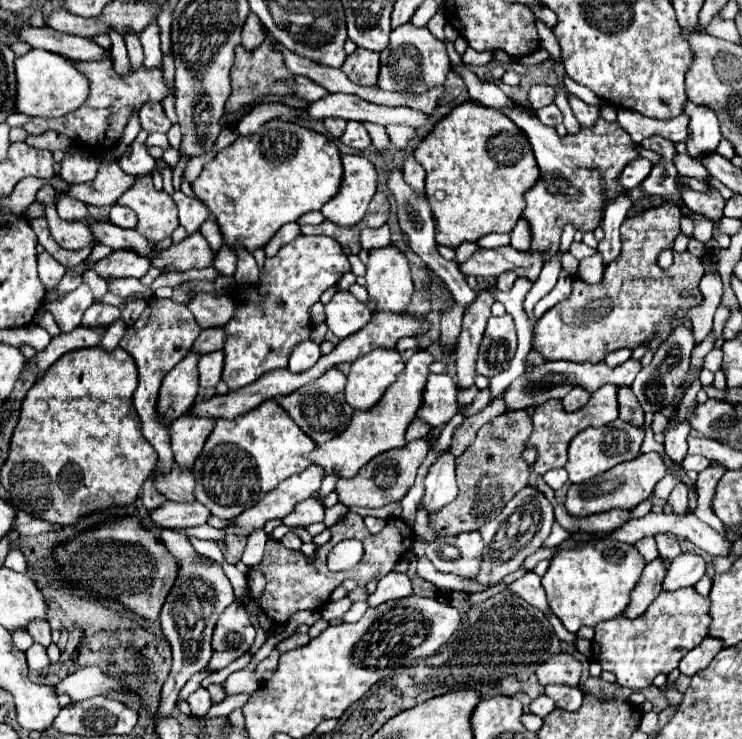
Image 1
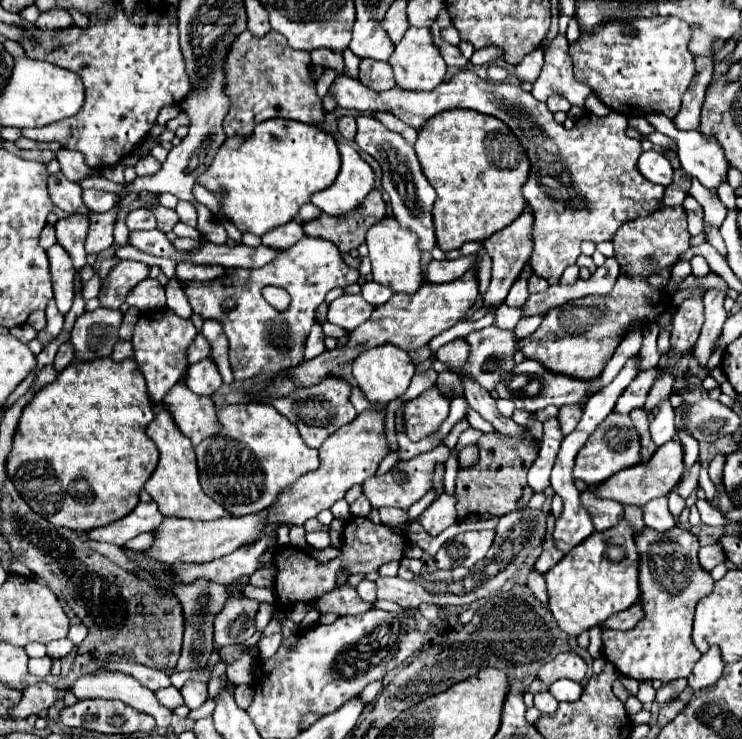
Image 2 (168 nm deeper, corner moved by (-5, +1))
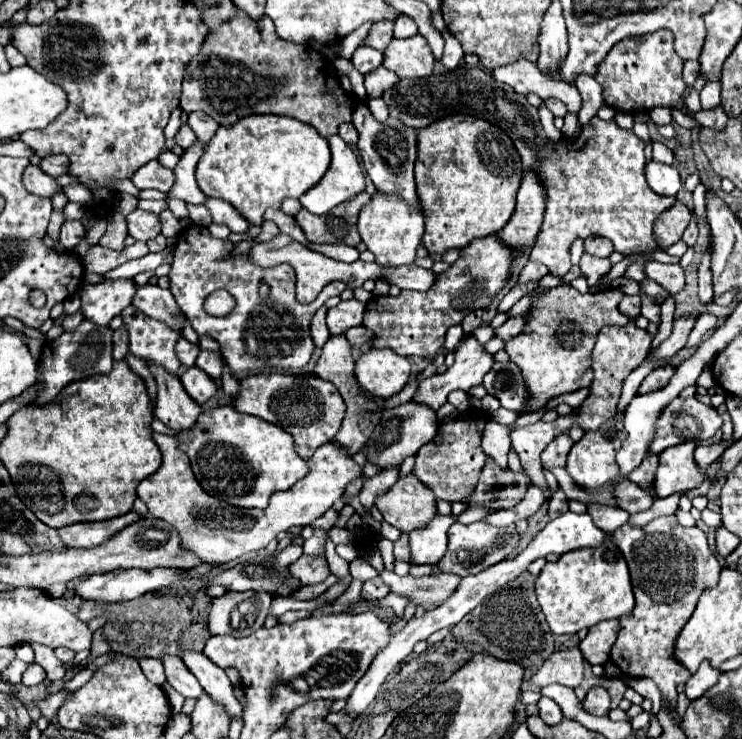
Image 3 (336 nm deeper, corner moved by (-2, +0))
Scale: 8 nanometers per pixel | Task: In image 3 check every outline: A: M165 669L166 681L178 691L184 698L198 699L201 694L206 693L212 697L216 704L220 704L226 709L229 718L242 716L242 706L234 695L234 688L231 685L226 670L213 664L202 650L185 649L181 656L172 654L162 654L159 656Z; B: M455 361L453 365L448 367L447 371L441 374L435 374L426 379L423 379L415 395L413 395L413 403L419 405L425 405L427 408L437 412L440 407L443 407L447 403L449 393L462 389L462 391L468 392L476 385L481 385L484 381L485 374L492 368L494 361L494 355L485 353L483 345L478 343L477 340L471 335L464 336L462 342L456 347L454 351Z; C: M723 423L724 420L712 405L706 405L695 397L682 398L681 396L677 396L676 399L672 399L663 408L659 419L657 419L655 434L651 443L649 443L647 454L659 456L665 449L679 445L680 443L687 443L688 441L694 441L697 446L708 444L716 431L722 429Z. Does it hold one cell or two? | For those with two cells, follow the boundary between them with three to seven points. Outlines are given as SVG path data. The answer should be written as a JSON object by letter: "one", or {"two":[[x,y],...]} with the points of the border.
{"A":{"two":[[180,656],[186,668],[204,691]]},"B":"one","C":"one"}

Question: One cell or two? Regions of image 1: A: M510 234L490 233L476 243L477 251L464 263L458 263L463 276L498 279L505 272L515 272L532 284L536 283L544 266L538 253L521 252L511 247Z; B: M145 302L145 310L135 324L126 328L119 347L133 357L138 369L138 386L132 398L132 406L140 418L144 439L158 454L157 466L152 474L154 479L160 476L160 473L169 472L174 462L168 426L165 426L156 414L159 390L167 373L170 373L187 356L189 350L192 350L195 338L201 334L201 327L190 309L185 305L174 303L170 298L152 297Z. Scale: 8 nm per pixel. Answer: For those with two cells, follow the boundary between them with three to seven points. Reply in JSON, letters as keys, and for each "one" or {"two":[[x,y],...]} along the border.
{"A":{"two":[[509,245],[497,246],[495,248],[478,248]]},"B":"one"}

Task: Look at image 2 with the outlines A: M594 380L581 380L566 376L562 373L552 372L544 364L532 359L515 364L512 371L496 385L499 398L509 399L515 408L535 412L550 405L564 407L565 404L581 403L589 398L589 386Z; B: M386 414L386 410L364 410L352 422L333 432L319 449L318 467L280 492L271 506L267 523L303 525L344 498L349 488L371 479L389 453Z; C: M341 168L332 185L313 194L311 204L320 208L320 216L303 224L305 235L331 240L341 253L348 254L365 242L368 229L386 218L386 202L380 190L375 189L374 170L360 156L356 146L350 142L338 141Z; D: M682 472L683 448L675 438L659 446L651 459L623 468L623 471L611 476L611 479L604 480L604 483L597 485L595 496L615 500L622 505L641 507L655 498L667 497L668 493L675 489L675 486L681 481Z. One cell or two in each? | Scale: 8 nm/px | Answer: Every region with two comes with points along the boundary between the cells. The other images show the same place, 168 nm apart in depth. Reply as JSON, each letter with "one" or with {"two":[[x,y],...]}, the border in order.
{"A":"one","B":"one","C":{"two":[[375,189],[354,208],[343,215],[323,213]]},"D":"one"}

